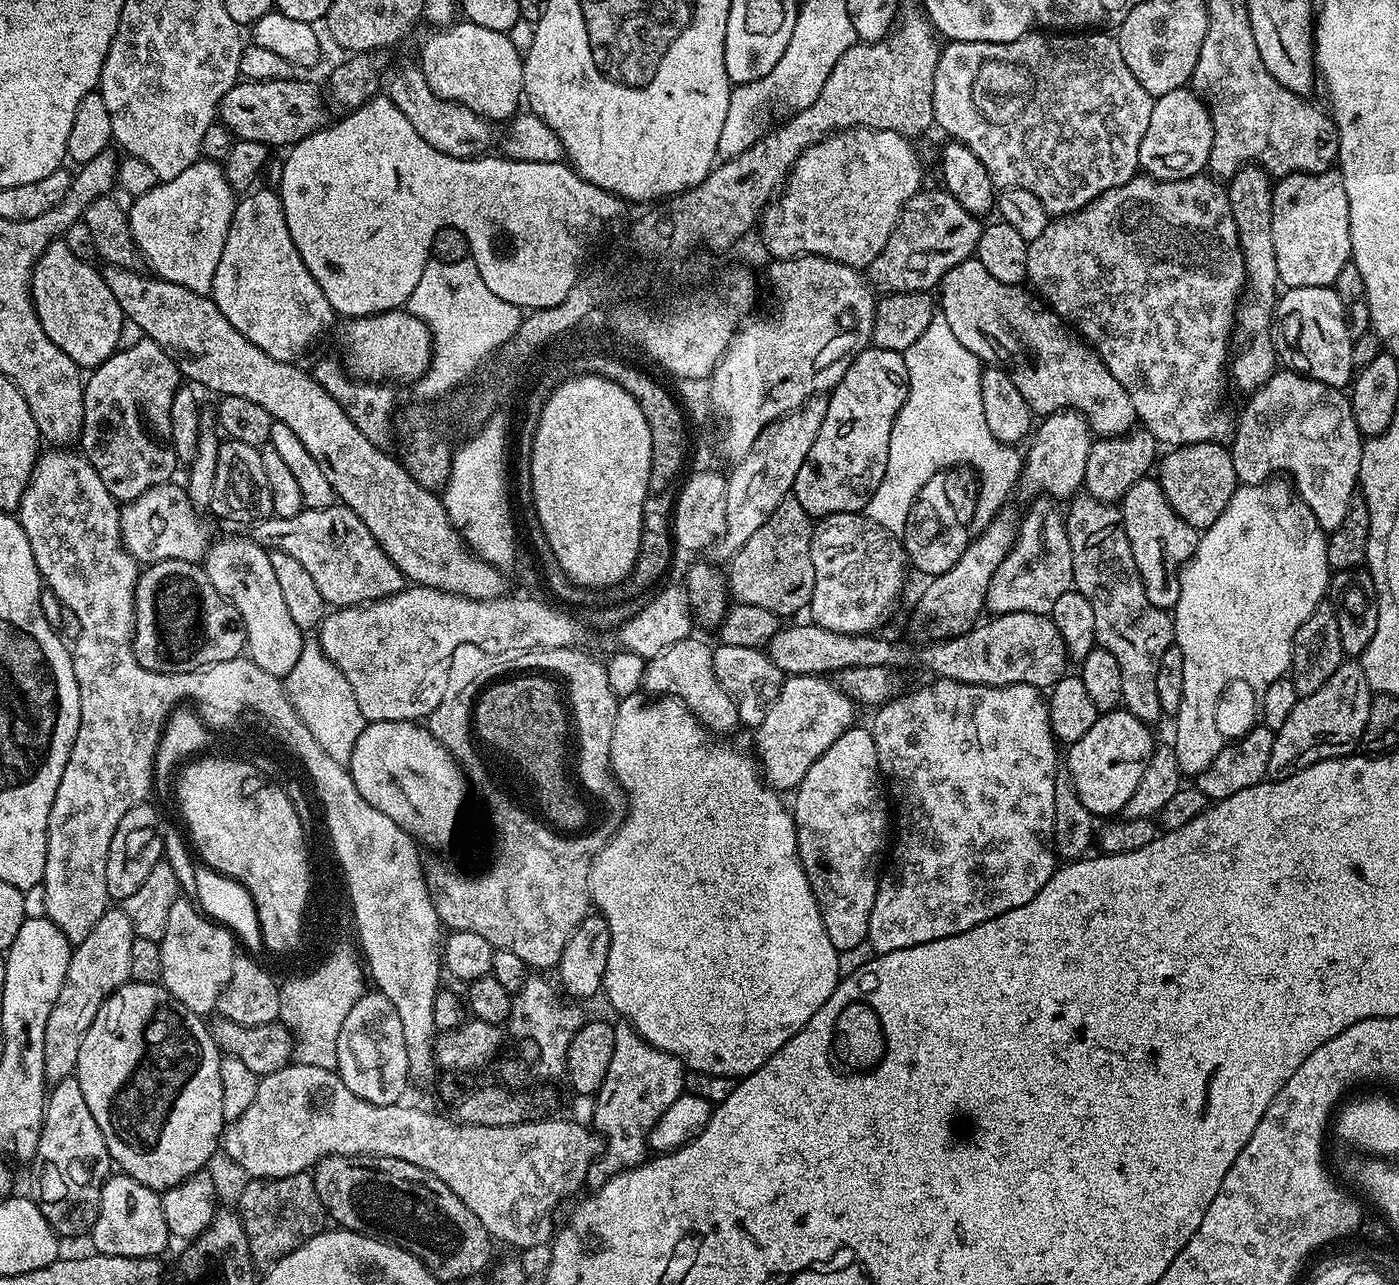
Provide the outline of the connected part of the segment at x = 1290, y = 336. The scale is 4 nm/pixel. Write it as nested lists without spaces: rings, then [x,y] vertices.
[[[1298,286],[1279,293],[1274,313],[1274,347],[1285,369],[1309,376],[1331,388],[1349,387],[1352,367],[1353,329],[1349,325],[1342,298],[1335,287]]]

